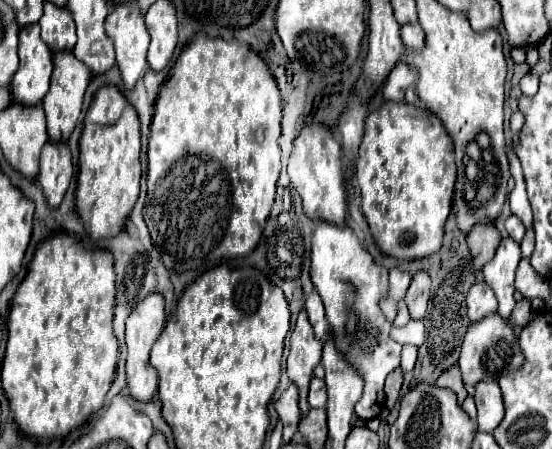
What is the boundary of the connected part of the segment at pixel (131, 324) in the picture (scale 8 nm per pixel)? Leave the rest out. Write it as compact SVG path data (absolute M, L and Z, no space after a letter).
M149 294L141 304L135 306L131 316L127 318L127 330L125 330L125 340L127 340L127 384L131 398L137 402L151 402L155 392L157 392L157 370L149 362L149 352L159 338L161 330L165 326L165 310L163 310L163 296L161 294Z

